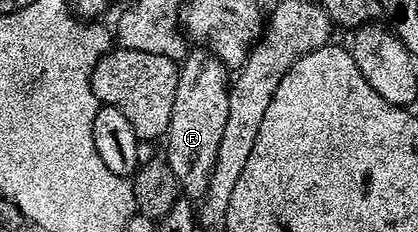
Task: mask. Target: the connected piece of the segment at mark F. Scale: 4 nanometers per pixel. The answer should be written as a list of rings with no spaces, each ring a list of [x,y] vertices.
[[[199,46],[194,50],[179,64],[177,94],[173,94],[173,110],[165,137],[165,161],[176,175],[180,193],[198,202],[209,190],[217,150],[221,150],[221,133],[229,118],[229,70],[206,48]]]

